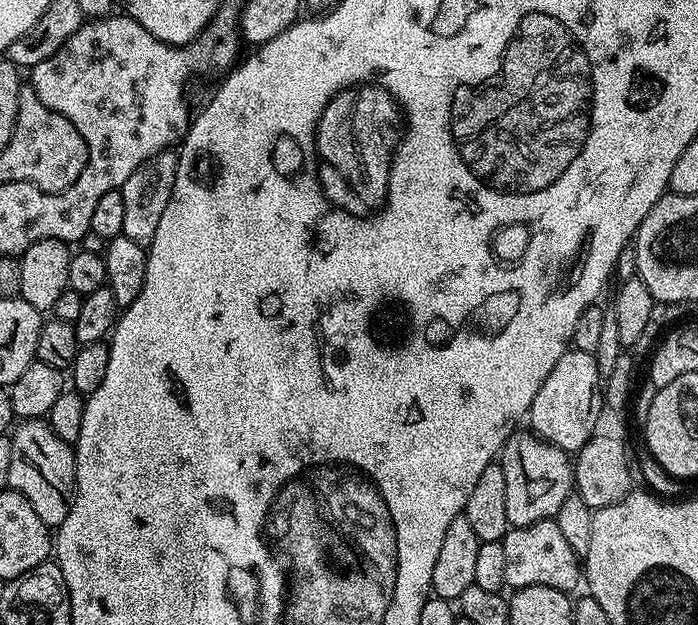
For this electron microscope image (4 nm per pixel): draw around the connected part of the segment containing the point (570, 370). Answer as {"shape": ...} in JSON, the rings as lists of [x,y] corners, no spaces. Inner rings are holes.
{"shape":[[[573,347],[554,362],[554,370],[546,374],[546,382],[534,394],[534,402],[526,417],[531,431],[540,439],[561,448],[563,452],[575,454],[591,436],[597,435],[596,423],[600,420],[600,411],[605,411],[602,378],[598,374],[598,362],[595,355]]]}

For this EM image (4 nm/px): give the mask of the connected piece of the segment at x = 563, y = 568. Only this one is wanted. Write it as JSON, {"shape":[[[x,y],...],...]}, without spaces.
{"shape":[[[555,519],[543,520],[530,526],[521,528],[509,527],[502,541],[506,550],[506,585],[509,589],[525,588],[526,586],[550,586],[554,590],[575,593],[575,588],[582,584],[582,560],[581,557],[570,550],[562,530],[558,530]]]}

